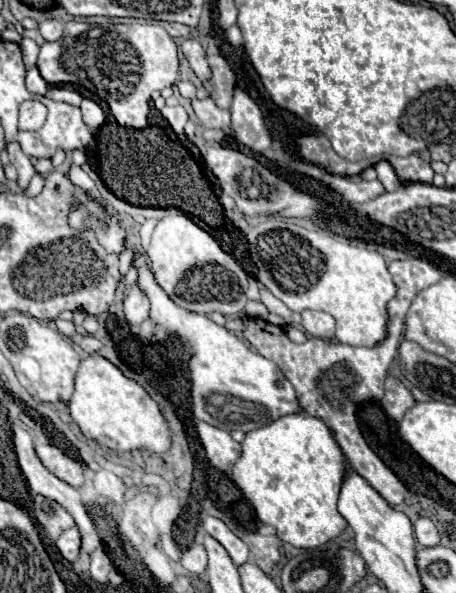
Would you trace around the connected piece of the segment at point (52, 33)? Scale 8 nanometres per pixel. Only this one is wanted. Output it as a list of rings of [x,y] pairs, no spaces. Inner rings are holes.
[[[44,20],[44,22],[40,22],[38,30],[44,36],[44,40],[52,42],[52,40],[60,40],[60,36],[64,32],[64,24],[60,20]]]

